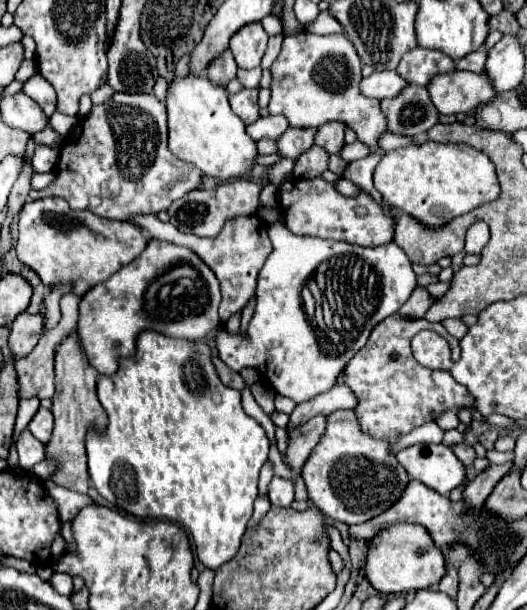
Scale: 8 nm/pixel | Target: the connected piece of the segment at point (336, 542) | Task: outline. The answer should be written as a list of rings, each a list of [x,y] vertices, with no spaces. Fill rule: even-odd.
[[[325,522],[325,527],[326,527],[327,533],[330,536],[331,547],[334,550],[336,550],[339,553],[339,555],[343,558],[345,568],[351,571],[352,564],[348,553],[349,552],[348,546],[344,544],[339,531],[334,526],[330,526]]]

